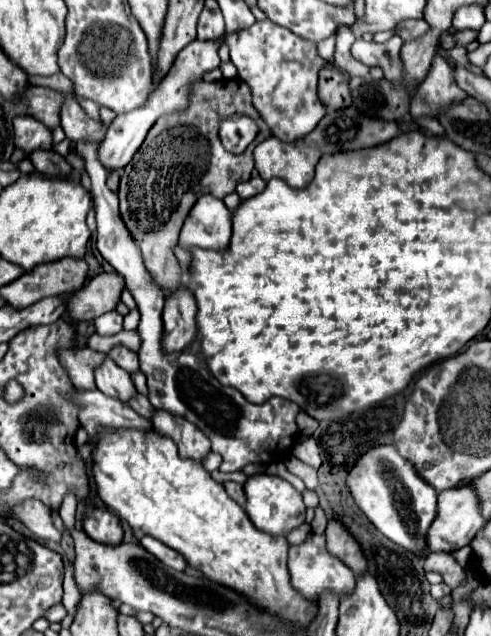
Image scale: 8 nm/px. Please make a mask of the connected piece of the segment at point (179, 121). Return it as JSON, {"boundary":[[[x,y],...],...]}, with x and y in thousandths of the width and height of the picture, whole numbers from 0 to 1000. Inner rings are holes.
{"boundary":[[[495,126],[405,129],[393,138],[385,170],[369,179],[328,182],[303,204],[275,248],[251,267],[238,299],[246,318],[242,333],[255,358],[287,393],[299,428],[332,456],[336,469],[348,465],[369,447],[369,421],[352,403],[352,387],[360,384],[365,362],[385,330],[413,305],[458,311],[479,302],[487,286],[507,283],[515,267],[515,233],[548,214],[556,214],[556,208],[519,173],[511,142]],[[475,176],[507,179],[527,195],[527,211],[499,236],[499,245],[462,239],[446,220],[446,192]]]}

